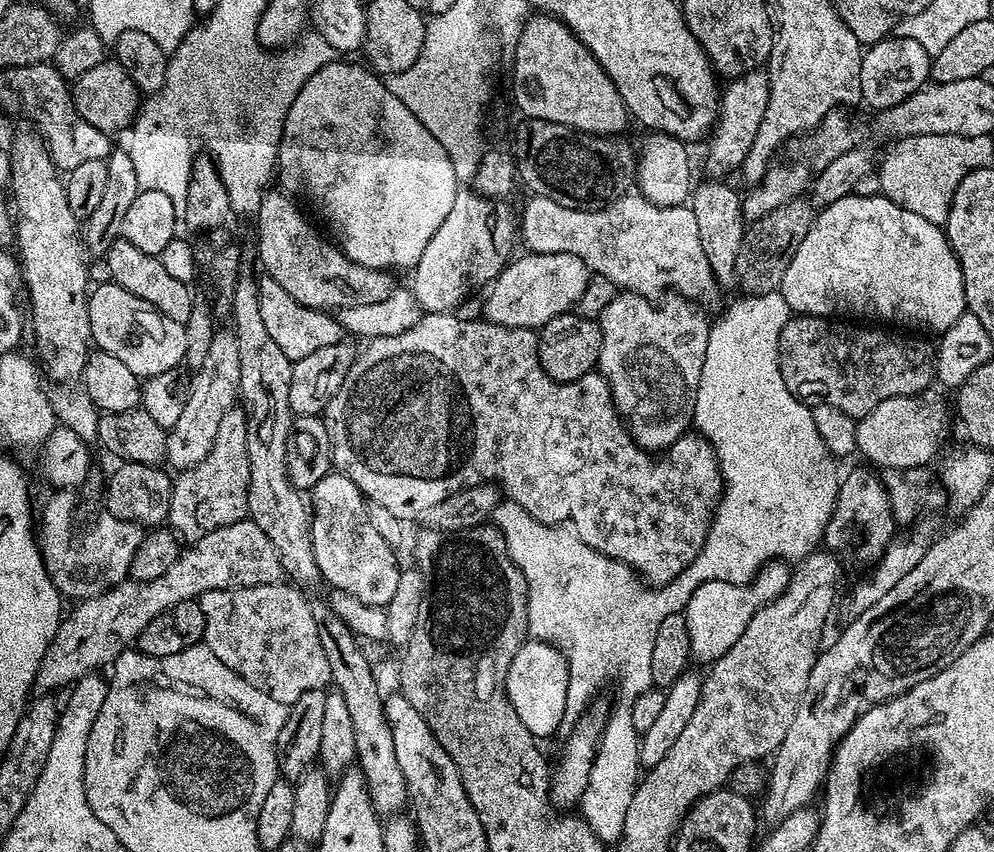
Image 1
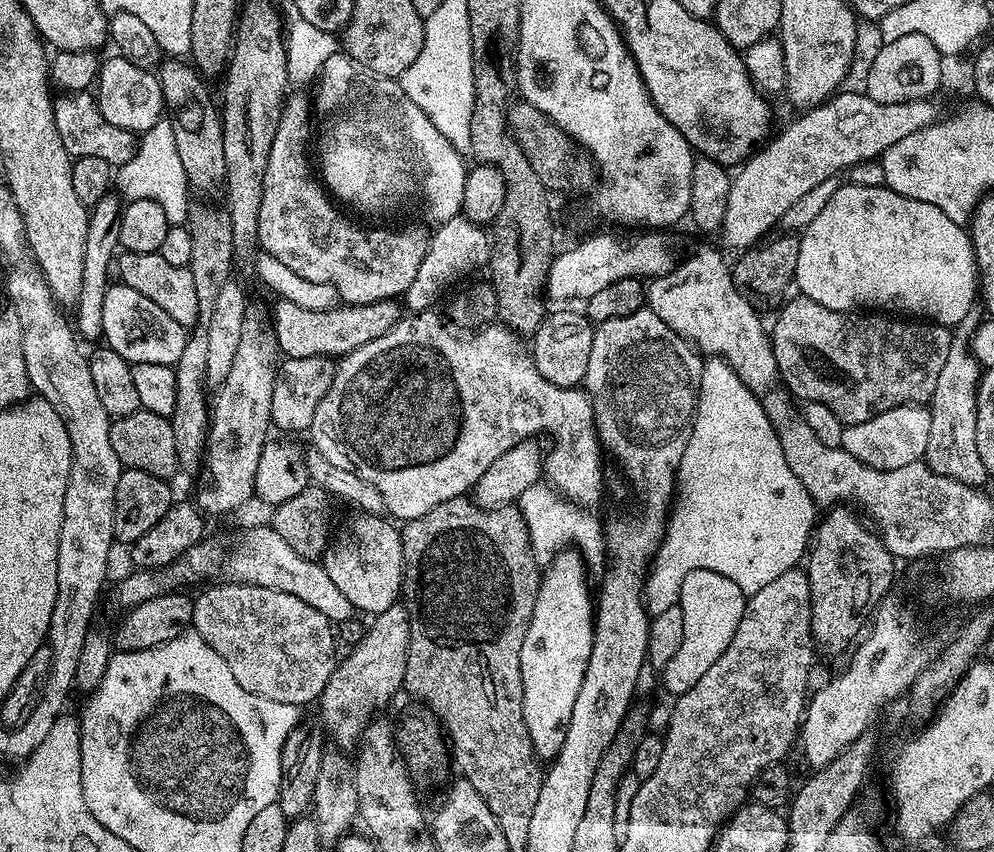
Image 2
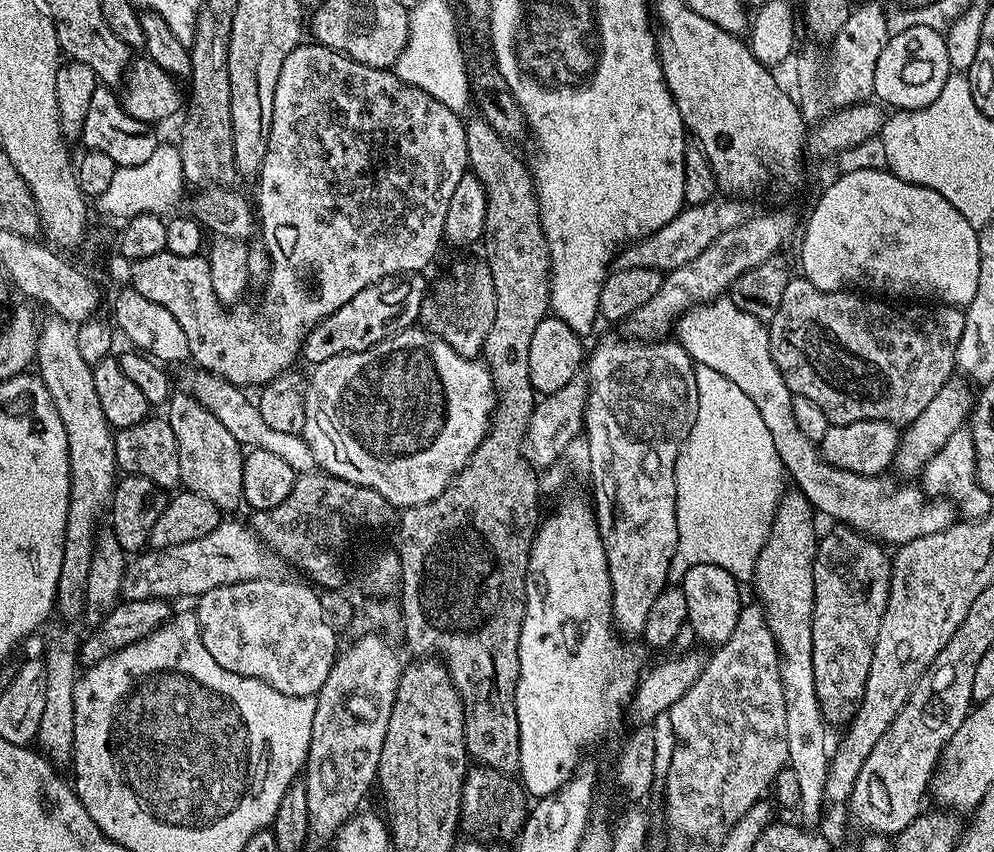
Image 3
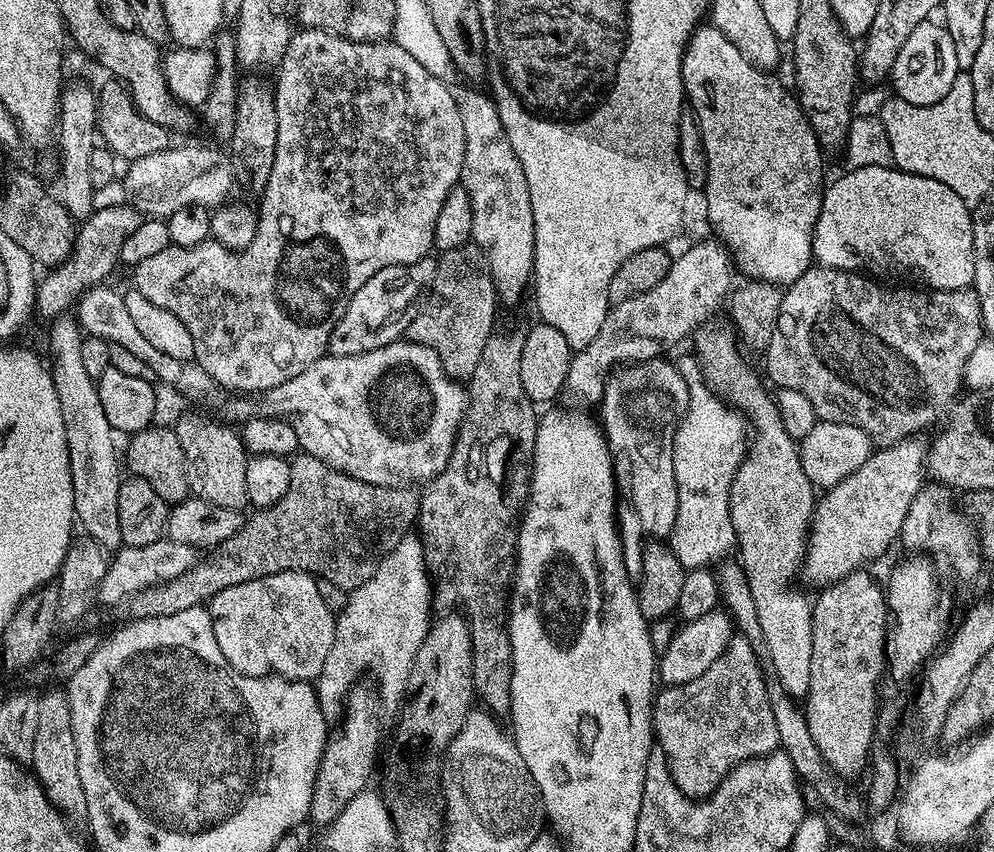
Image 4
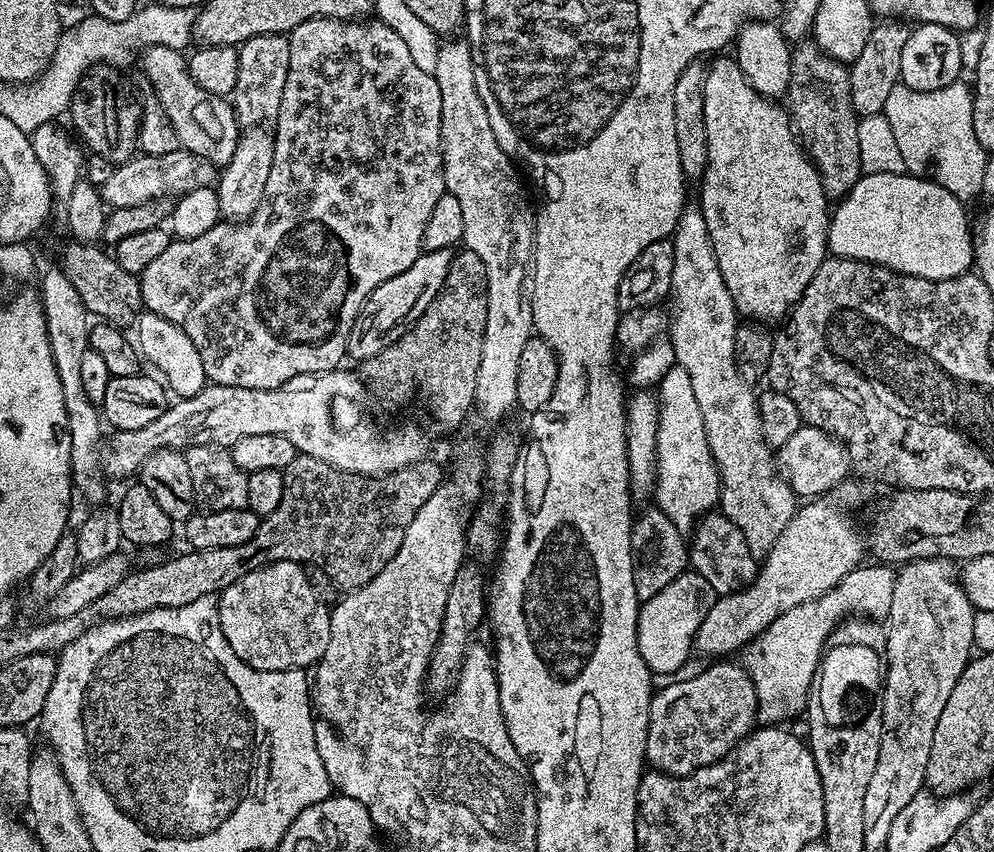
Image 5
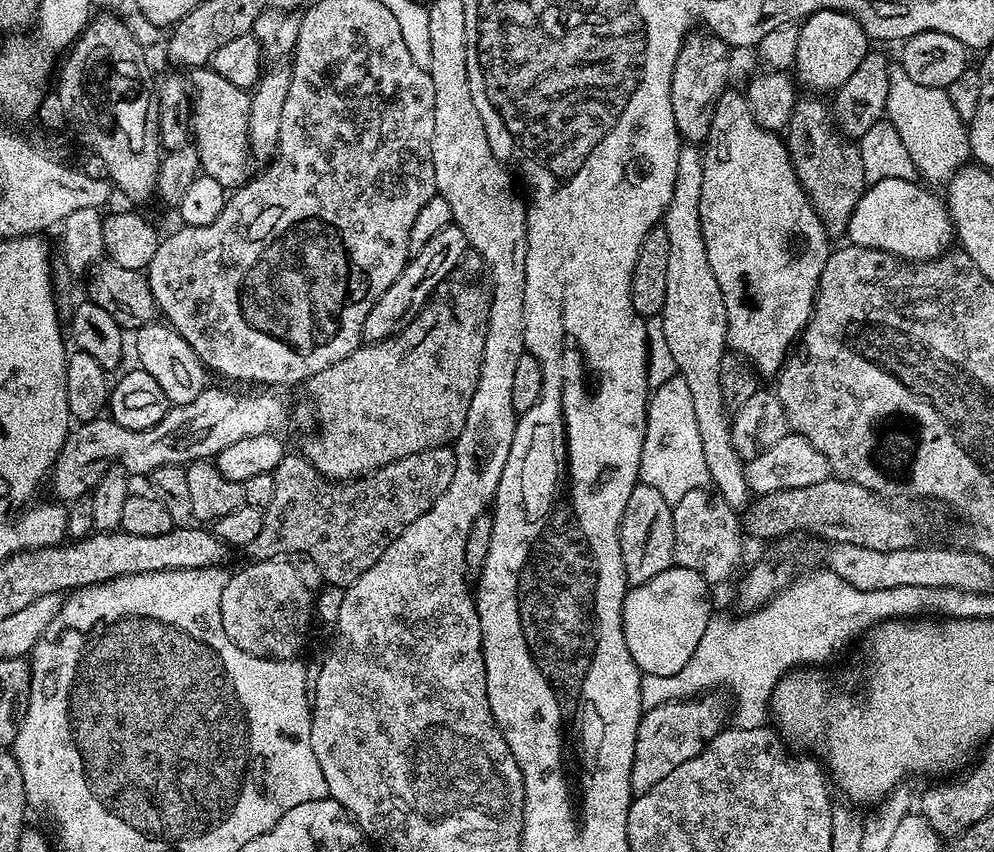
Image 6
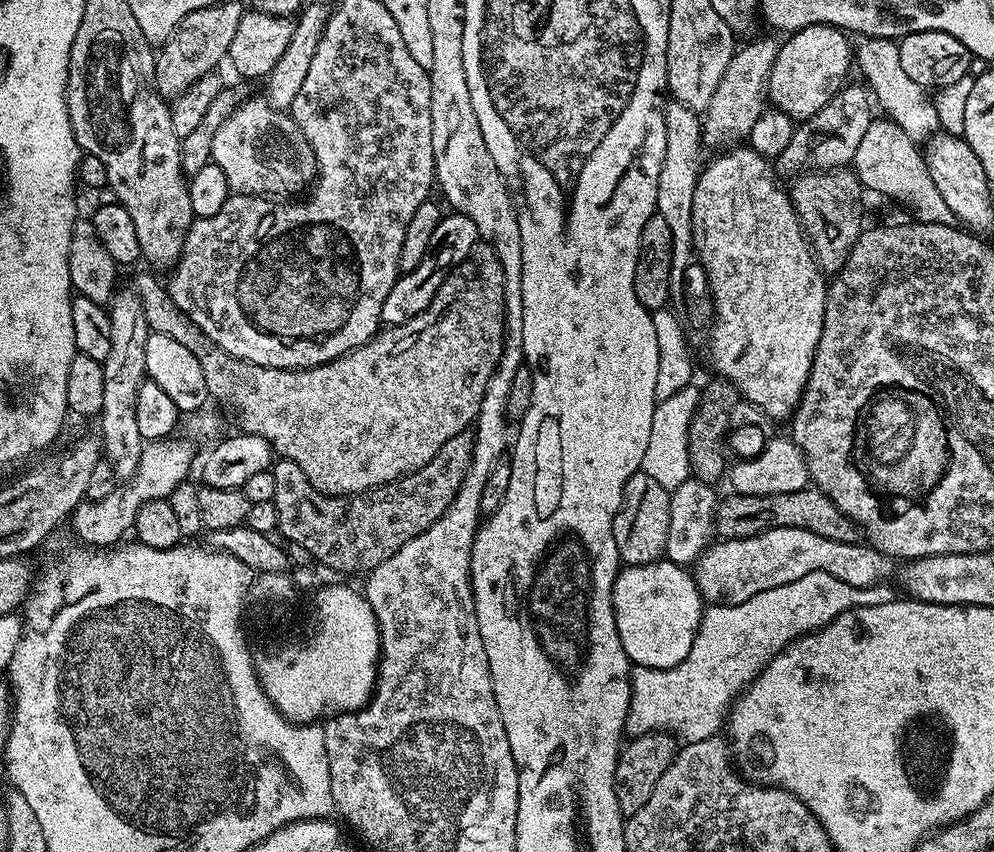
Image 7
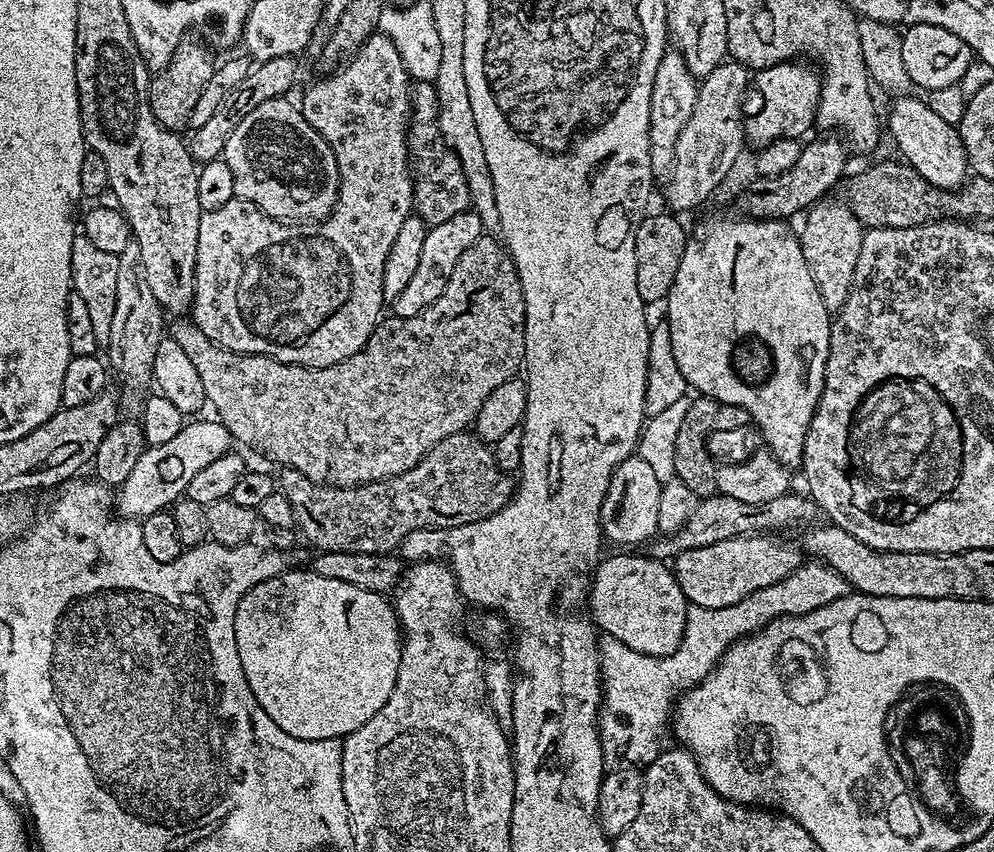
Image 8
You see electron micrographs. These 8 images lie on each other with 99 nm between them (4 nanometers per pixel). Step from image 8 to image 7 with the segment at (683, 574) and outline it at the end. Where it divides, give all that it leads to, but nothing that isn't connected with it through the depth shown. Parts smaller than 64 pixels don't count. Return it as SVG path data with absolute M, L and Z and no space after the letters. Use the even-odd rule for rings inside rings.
M775 527L761 535L723 539L709 545L695 561L692 573L707 603L737 605L755 594L796 582L805 574L822 572L855 588L871 588L883 583L891 570L893 573L893 559L867 543L838 542L803 528Z

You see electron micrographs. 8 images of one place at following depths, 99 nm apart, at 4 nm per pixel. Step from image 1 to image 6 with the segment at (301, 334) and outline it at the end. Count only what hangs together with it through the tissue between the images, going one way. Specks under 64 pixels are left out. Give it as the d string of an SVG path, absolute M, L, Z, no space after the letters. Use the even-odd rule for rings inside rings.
M450 223L438 230L438 234L434 234L434 238L430 238L430 242L426 242L426 246L422 246L422 250L409 259L402 274L394 278L390 290L386 290L386 294L374 302L370 314L366 314L363 339L368 342L385 340L404 329L424 309L432 291L439 286L442 278L446 278L446 274L450 274L450 270L454 270L454 266L458 266L467 251L468 239L458 225Z

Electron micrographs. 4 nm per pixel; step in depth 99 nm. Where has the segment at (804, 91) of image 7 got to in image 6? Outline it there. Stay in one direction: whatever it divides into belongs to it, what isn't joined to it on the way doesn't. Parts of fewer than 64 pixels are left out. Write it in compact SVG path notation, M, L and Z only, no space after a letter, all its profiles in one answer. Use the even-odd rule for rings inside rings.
M818 10L800 24L794 65L795 79L801 85L804 83L806 87L813 88L816 91L813 93L835 93L837 88L844 85L846 78L850 78L850 74L858 70L862 58L866 58L869 51L870 37L866 34L866 30L862 30L855 16L838 10Z

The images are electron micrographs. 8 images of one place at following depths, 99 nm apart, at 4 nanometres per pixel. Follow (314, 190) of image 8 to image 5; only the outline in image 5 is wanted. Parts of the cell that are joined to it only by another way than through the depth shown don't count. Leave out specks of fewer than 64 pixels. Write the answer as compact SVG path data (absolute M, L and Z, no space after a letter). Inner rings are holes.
M166 46L143 49L140 64L152 83L155 99L160 101L174 134L178 134L180 148L201 156L213 166L223 166L230 162L242 131L236 121L236 111L225 97L215 96L210 90L202 90L198 82L188 72L188 61L181 53Z

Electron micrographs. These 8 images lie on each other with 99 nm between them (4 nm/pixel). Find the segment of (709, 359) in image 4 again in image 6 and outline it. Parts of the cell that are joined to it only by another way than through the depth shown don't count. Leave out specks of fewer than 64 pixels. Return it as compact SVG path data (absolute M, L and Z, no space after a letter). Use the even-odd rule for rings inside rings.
M696 146L681 147L678 154L678 178L664 211L662 226L670 242L670 258L666 265L666 302L660 311L667 345L674 356L679 376L690 386L694 401L694 416L698 418L698 434L702 434L702 454L706 454L708 479L715 491L732 508L743 510L750 503L745 461L732 441L729 413L724 413L726 401L720 397L720 367L728 348L728 319L718 278L710 270L706 238L702 238L702 152Z

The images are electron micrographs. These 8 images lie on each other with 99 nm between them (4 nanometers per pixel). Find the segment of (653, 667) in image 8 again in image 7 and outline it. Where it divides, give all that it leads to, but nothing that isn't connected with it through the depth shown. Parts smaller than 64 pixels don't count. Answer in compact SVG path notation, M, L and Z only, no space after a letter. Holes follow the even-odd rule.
M814 572L737 605L713 603L705 607L694 646L690 646L690 654L682 663L673 668L637 667L633 671L627 735L667 730L684 744L717 735L725 727L736 697L787 644L825 628L846 610L881 604L886 599L882 589L855 588L831 574Z

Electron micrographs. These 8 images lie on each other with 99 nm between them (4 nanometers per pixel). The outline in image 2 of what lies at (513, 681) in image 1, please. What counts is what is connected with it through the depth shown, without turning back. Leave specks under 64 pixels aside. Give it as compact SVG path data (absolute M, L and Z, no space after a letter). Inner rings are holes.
M561 550L543 569L540 589L536 592L534 614L526 630L526 642L522 642L522 698L524 721L532 739L532 748L541 761L548 762L560 753L564 735L568 729L568 713L574 710L576 690L590 658L594 631L594 596L588 593L588 576L584 573L585 561L576 550Z

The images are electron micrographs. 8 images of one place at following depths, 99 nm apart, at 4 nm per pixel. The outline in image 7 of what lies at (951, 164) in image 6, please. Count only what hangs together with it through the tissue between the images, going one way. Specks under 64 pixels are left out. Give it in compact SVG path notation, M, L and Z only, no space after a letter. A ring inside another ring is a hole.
M870 36L861 39L861 44L857 43L854 48L854 64L864 75L863 83L866 85L869 93L874 97L875 103L878 105L887 119L897 123L915 142L924 142L936 135L940 131L940 119L938 118L938 110L934 110L934 102L932 96L918 82L914 82L914 78L910 78L910 74L906 74L906 70L902 70L902 58L900 57L900 46L896 40L887 40L881 36Z

